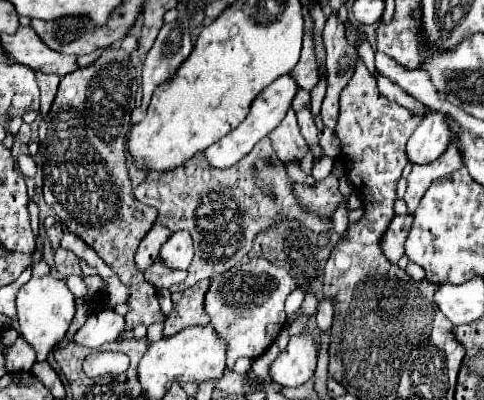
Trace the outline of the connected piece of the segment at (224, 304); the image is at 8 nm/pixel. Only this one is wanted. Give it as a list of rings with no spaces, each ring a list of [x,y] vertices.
[[[252,258],[248,264],[212,278],[206,292],[206,314],[214,332],[226,342],[226,368],[232,368],[238,358],[258,358],[266,352],[286,324],[284,302],[294,290],[294,278],[266,258]]]

